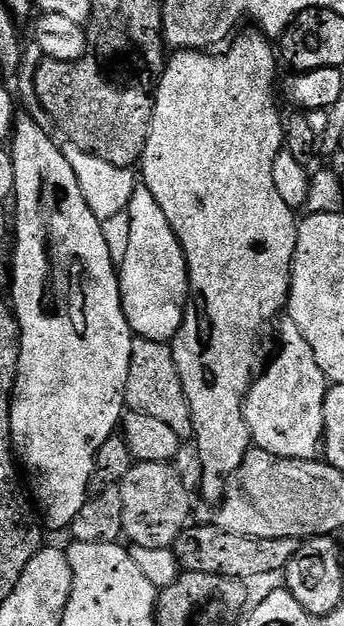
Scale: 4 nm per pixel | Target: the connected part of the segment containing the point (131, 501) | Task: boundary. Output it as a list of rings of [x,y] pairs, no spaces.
[[[142,462],[132,463],[131,469],[124,474],[118,485],[121,494],[121,506],[123,507],[123,536],[131,539],[130,542],[136,548],[158,548],[160,550],[170,549],[175,539],[188,527],[191,516],[191,496],[183,485],[183,480],[171,469],[170,463],[144,464]]]

